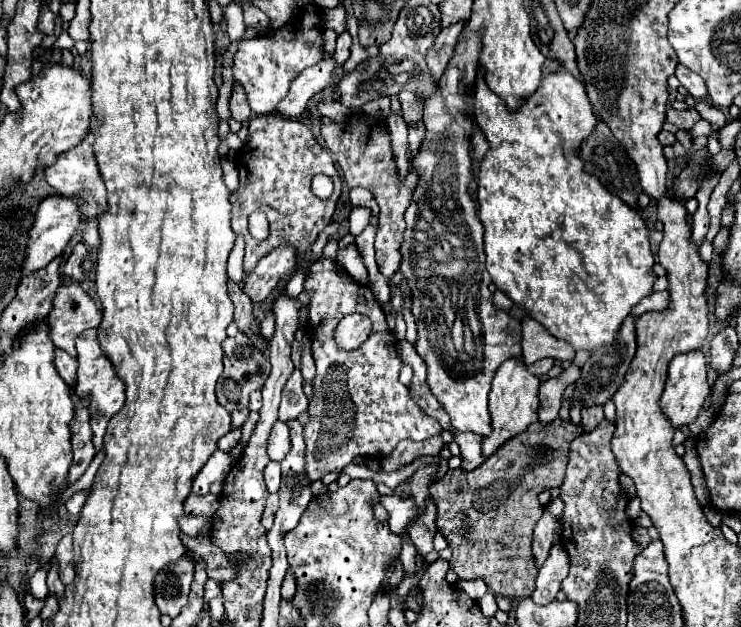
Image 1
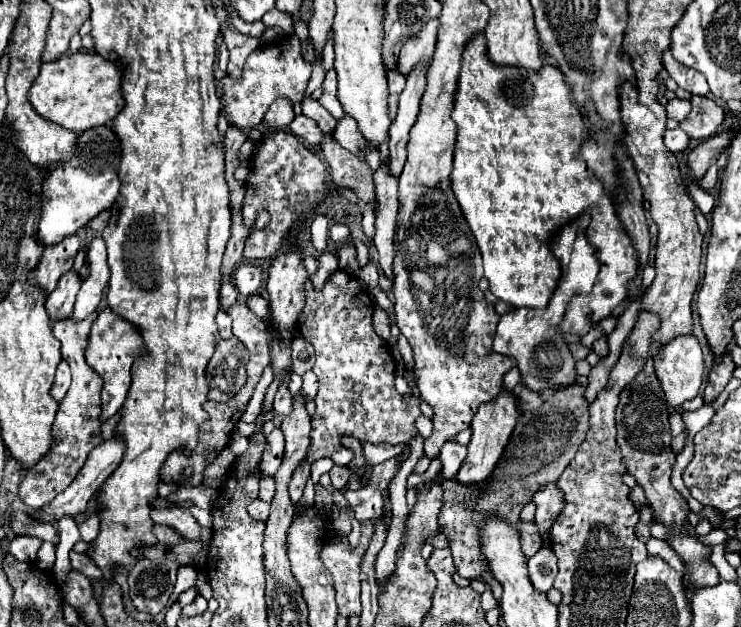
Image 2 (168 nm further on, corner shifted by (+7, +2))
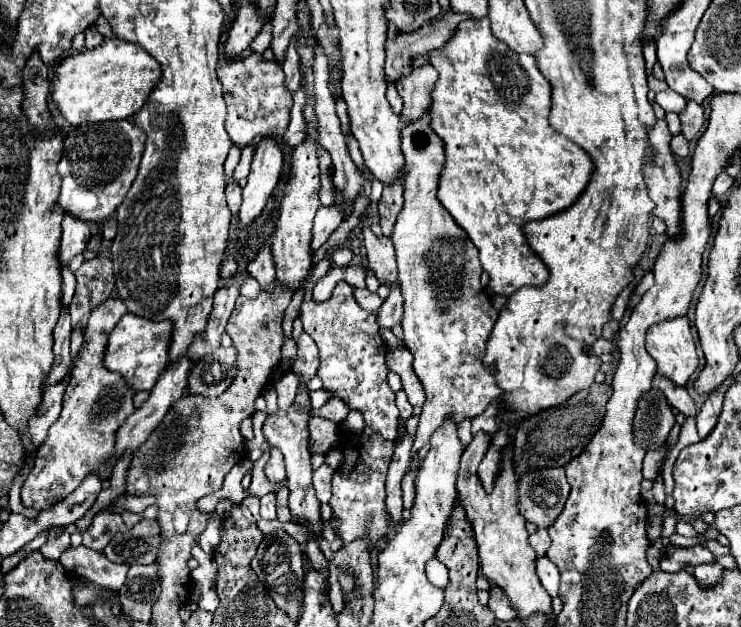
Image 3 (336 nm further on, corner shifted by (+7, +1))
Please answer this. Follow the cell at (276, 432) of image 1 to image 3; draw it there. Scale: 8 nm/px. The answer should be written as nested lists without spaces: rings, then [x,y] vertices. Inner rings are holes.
[[[270,452],[270,460],[266,464],[266,478],[272,482],[272,484],[278,484],[282,480],[286,480],[286,470],[284,470],[284,460],[282,460],[282,454],[280,452]]]

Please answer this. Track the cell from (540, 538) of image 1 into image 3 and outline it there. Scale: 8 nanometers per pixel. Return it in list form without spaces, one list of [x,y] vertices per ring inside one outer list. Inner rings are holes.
[[[536,468],[518,478],[518,510],[538,528],[554,524],[570,494],[566,468]]]

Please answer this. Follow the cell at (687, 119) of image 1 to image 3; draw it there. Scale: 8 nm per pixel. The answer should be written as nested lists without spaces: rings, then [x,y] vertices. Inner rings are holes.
[[[664,90],[664,92],[656,94],[656,104],[660,104],[666,112],[680,114],[686,106],[686,100],[682,96],[678,96],[674,90]]]

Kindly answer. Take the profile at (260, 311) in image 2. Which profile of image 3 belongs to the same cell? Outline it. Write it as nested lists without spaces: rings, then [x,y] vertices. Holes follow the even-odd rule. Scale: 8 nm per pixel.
[[[246,276],[242,288],[240,288],[240,294],[246,296],[246,298],[256,298],[260,294],[260,284],[252,278],[252,276]]]

